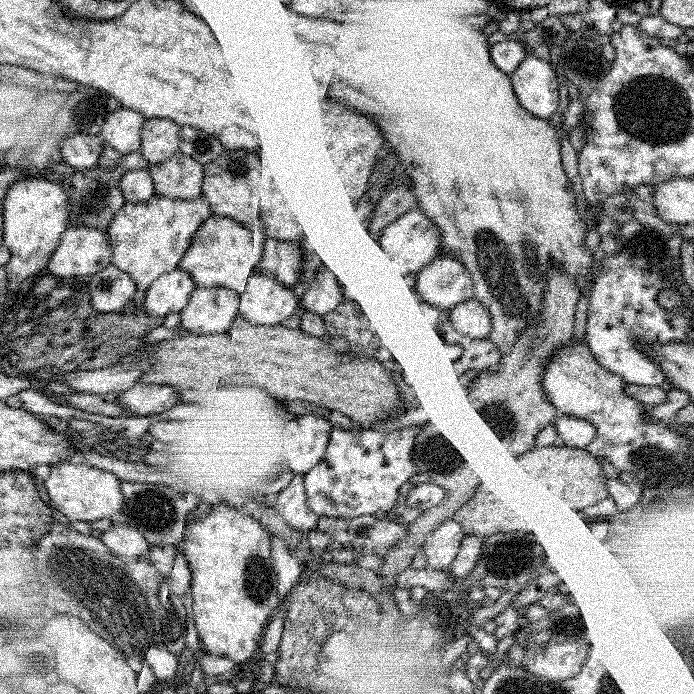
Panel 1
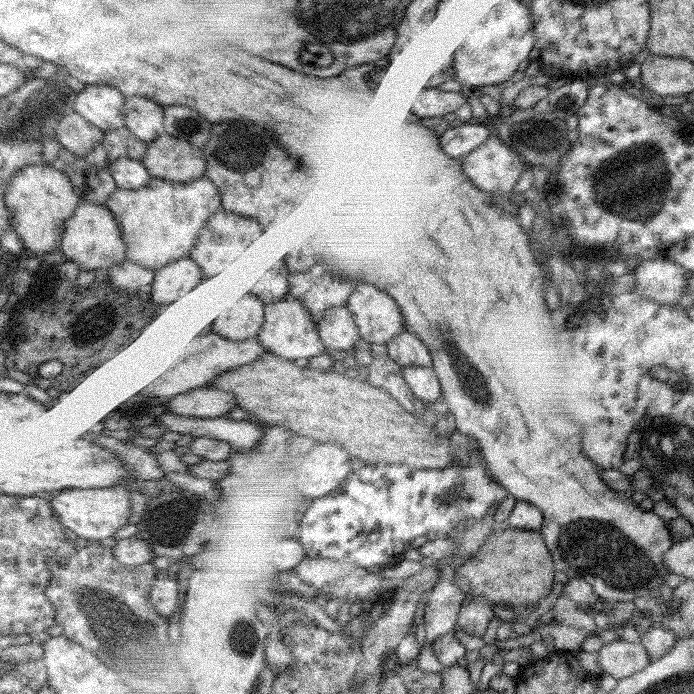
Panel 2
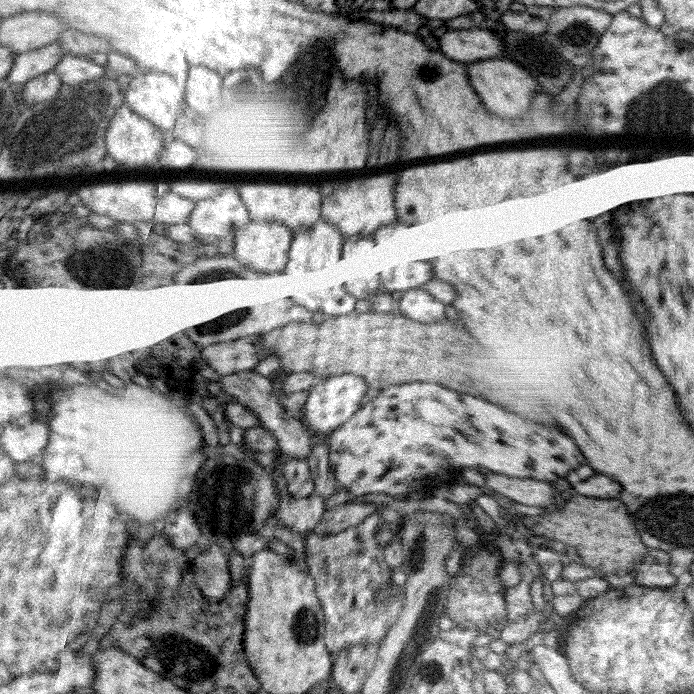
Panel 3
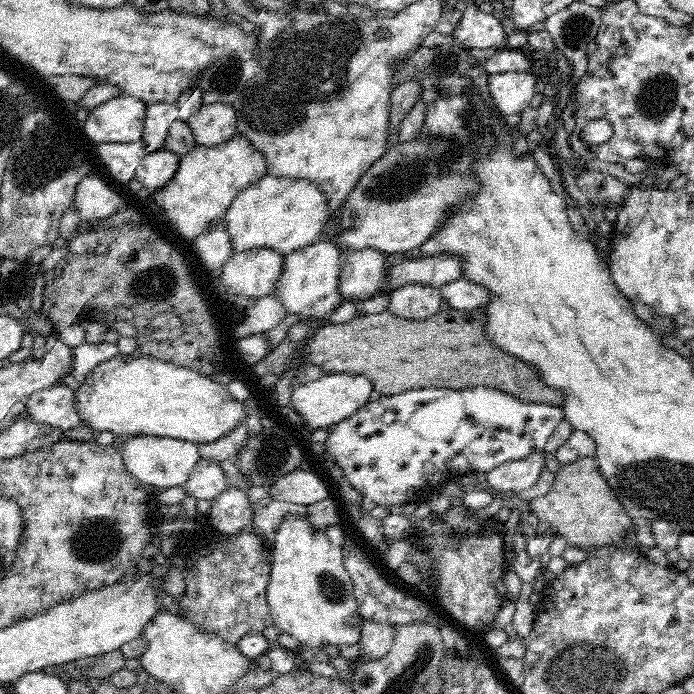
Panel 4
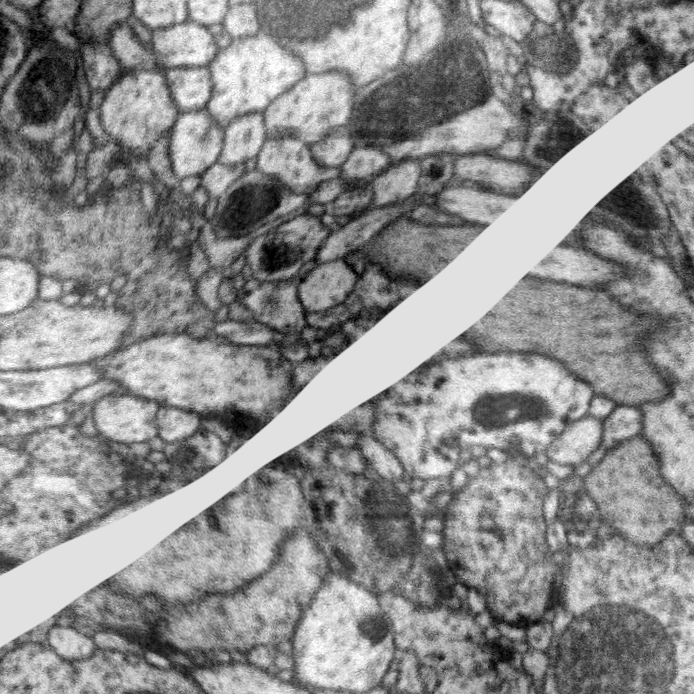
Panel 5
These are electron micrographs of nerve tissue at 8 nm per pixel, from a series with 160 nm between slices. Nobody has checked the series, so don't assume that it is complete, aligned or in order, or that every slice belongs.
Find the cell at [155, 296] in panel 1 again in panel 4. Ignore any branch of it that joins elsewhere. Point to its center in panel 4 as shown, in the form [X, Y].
[210, 252]

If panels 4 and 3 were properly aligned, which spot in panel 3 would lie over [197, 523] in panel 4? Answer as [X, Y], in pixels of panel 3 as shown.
[177, 568]

